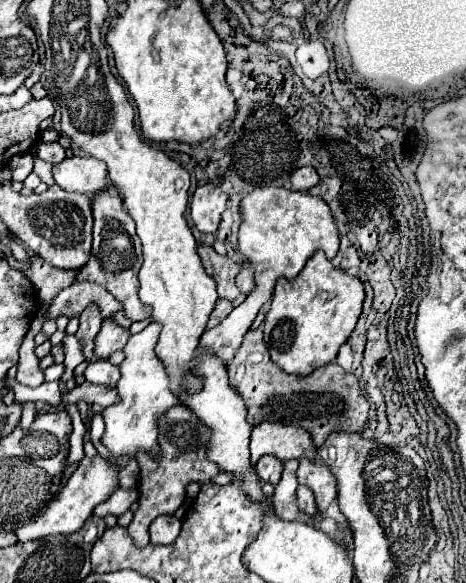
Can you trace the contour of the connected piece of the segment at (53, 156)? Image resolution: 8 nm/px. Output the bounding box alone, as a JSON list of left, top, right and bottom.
[36,144,64,164]

